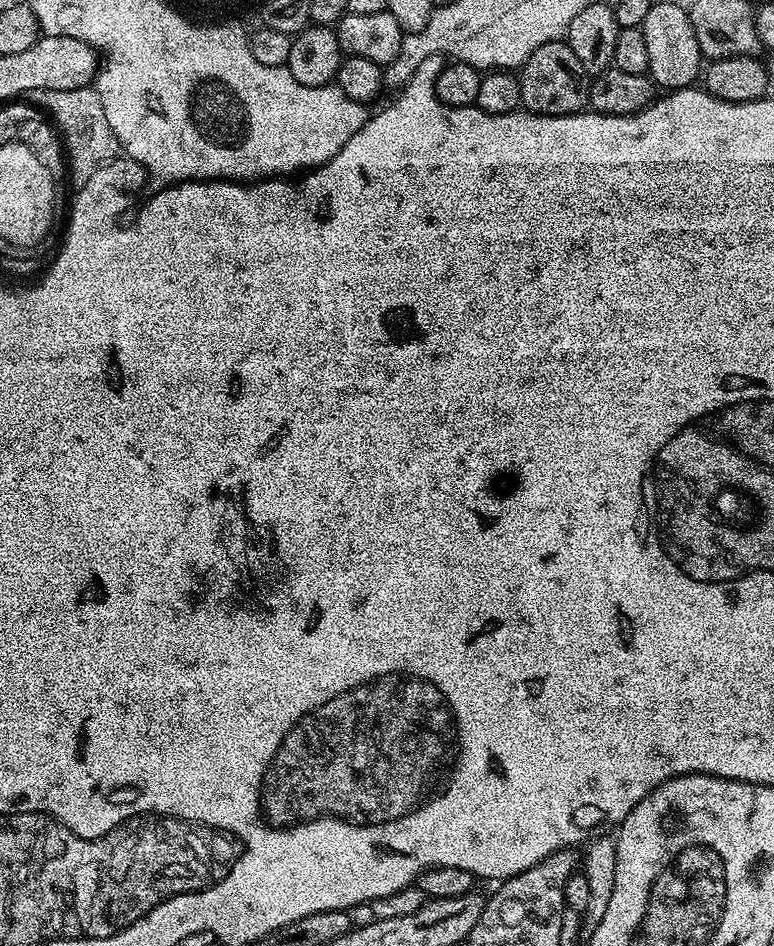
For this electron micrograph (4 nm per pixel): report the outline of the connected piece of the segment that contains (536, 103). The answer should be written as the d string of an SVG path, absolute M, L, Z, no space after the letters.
M564 40L538 46L538 50L534 50L534 54L530 54L530 58L520 65L518 75L522 86L522 105L529 112L543 116L565 116L588 108L588 84L584 67Z

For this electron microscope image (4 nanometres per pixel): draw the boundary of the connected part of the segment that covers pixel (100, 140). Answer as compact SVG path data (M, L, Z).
M95 87L34 90L27 93L26 100L43 113L59 132L66 153L66 172L69 177L72 175L73 185L90 182L103 164L113 163L121 155L120 143L118 138L114 138L114 130L110 130L102 98L98 98Z

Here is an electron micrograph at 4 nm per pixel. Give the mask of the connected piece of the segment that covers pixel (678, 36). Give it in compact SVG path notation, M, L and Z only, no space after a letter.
M653 3L642 27L646 38L646 51L650 54L648 76L659 87L661 84L664 90L693 87L702 72L702 57L698 38L694 38L694 26L688 17L688 8L680 4Z

